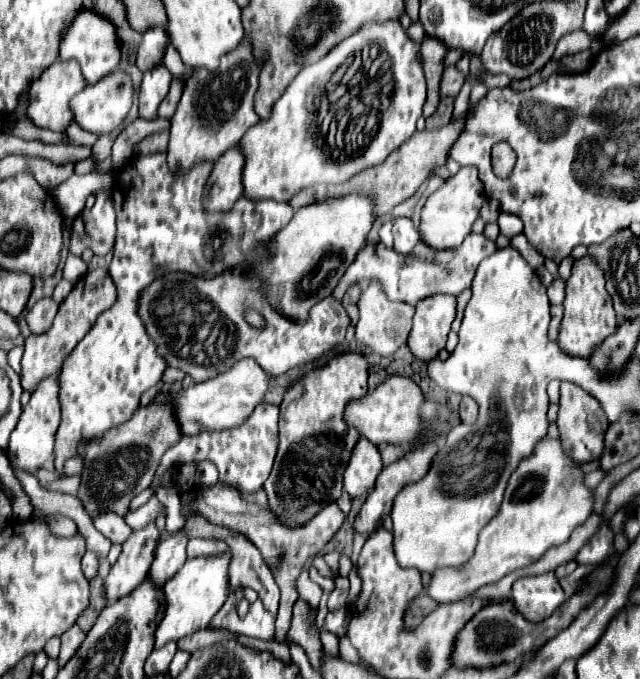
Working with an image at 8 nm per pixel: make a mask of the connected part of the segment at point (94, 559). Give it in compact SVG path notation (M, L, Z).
M85 552L83 562L81 562L81 568L83 568L85 578L87 580L93 580L97 576L97 570L99 570L99 556L95 552Z

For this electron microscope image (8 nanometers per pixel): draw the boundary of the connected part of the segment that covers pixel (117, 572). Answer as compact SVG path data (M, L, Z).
M149 522L145 528L133 530L133 536L125 540L119 560L111 566L109 576L105 578L105 598L115 602L135 590L147 576L157 544L159 530L155 522Z

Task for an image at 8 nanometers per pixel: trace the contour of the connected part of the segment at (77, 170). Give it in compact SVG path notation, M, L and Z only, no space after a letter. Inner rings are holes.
M92 154L90 157L75 163L74 173L77 175L88 174L96 168L97 163L97 159Z

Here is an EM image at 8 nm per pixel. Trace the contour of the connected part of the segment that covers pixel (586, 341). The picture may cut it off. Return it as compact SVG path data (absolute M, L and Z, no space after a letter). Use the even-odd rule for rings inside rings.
M581 258L575 262L571 278L567 280L567 296L563 306L565 316L561 320L559 346L569 356L589 358L589 352L593 352L593 348L597 348L605 336L611 336L617 330L616 312L611 306L611 296L605 290L605 274L593 258Z

